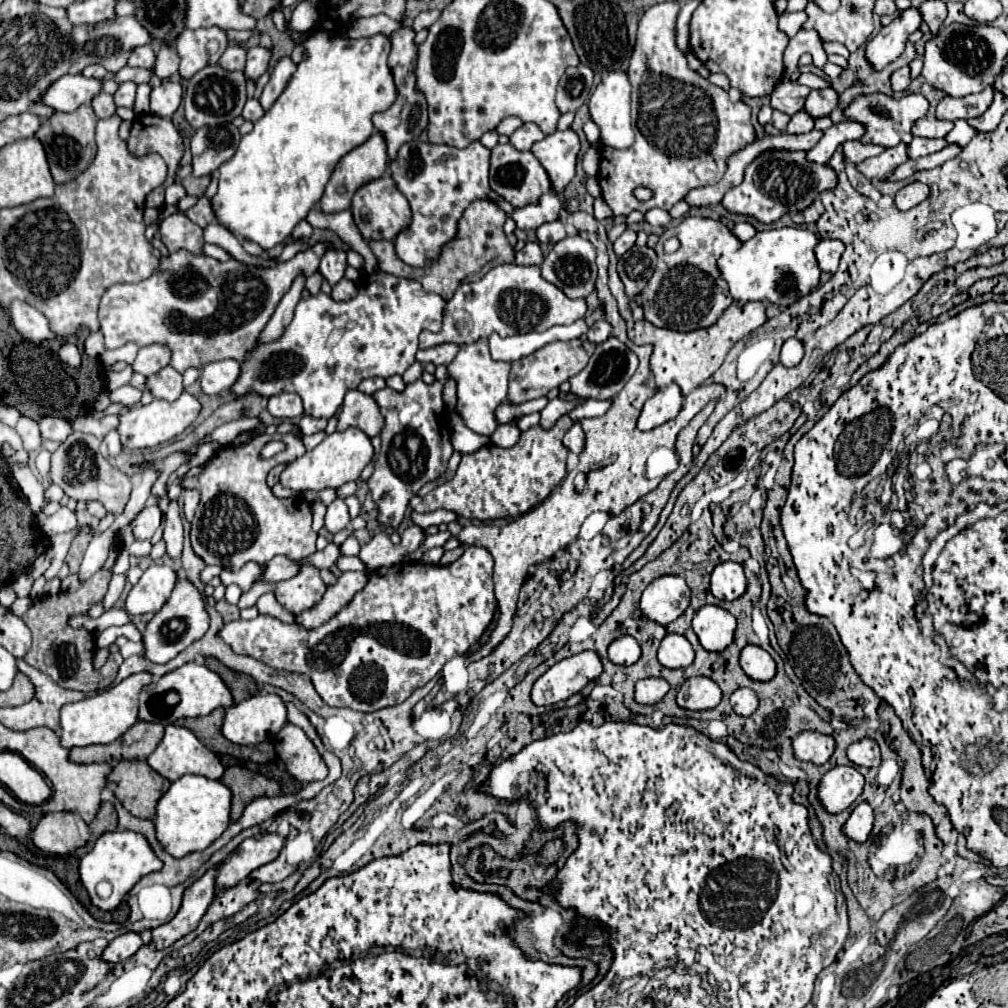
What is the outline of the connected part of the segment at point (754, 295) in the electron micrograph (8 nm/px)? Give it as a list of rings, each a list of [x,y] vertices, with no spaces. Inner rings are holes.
[[[784,227],[784,229],[760,231],[746,243],[742,243],[742,247],[736,249],[734,253],[722,255],[718,259],[718,271],[720,271],[722,279],[726,279],[726,283],[730,287],[730,295],[738,307],[752,303],[752,301],[760,301],[764,305],[776,305],[780,309],[786,309],[792,303],[796,303],[798,299],[802,299],[804,295],[808,295],[810,291],[814,291],[820,283],[820,267],[814,257],[816,243],[818,243],[818,237],[814,233],[810,233],[806,227]]]

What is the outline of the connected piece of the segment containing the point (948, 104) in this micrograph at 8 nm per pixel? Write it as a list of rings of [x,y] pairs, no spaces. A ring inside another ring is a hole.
[[[992,87],[984,89],[982,93],[970,95],[970,97],[944,97],[938,107],[936,107],[936,117],[938,119],[946,119],[946,121],[956,121],[956,119],[970,119],[970,117],[978,117],[982,115],[992,101]]]

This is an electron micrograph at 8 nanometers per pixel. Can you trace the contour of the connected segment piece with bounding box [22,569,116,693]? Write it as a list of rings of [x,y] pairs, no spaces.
[[[100,569],[98,573],[94,573],[90,579],[82,581],[82,585],[76,591],[62,591],[58,595],[52,597],[44,597],[36,603],[32,603],[32,607],[22,615],[24,623],[28,625],[28,629],[32,631],[32,647],[30,651],[24,655],[24,661],[36,669],[40,669],[42,673],[50,675],[60,687],[64,689],[74,689],[74,691],[84,691],[84,693],[92,693],[92,691],[102,691],[106,687],[112,685],[116,671],[96,671],[92,667],[92,657],[94,657],[94,649],[96,649],[96,639],[88,629],[72,629],[68,625],[68,619],[72,615],[88,615],[90,607],[94,603],[100,603],[106,589],[108,589],[108,581],[110,581],[112,571]]]

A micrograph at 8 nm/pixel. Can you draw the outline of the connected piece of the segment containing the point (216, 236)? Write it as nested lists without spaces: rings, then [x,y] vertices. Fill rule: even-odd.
[[[214,221],[214,223],[210,223],[210,225],[206,225],[206,229],[204,229],[204,239],[208,241],[208,243],[214,243],[214,245],[220,245],[222,249],[226,249],[234,259],[238,259],[238,261],[242,261],[242,263],[252,263],[254,266],[263,266],[263,267],[272,267],[276,265],[275,259],[258,259],[258,257],[252,257],[252,255],[248,255],[244,249],[242,249],[242,245],[238,243],[238,239],[234,237],[234,233],[230,233],[222,223],[218,223],[218,221]]]

